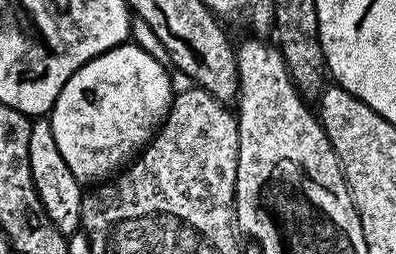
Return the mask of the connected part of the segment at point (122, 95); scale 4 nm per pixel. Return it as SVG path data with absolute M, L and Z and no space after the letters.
M122 44L70 76L53 105L51 121L59 156L67 160L67 168L78 180L88 184L92 178L108 179L149 145L175 94L165 69L143 47Z

